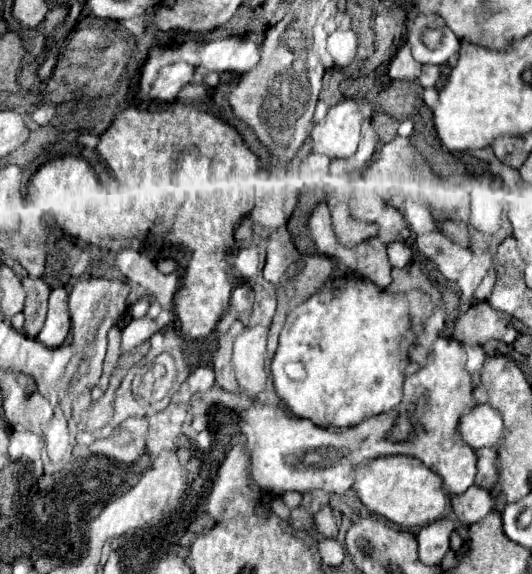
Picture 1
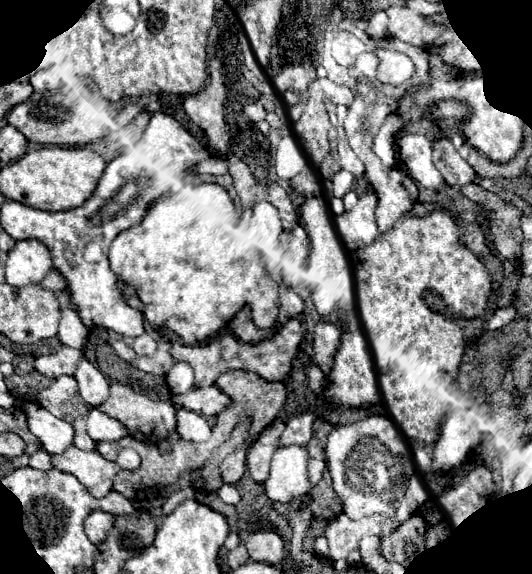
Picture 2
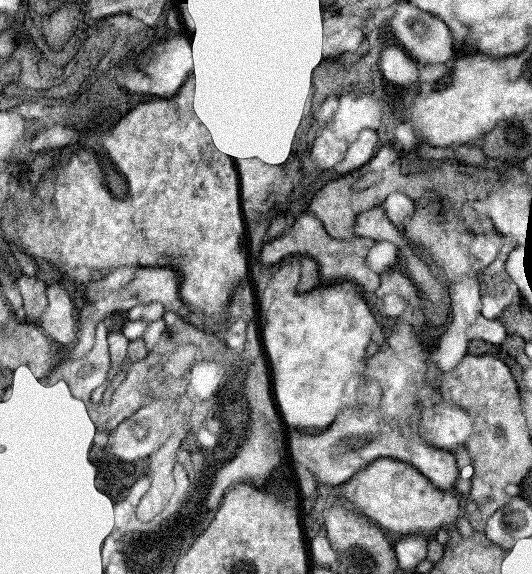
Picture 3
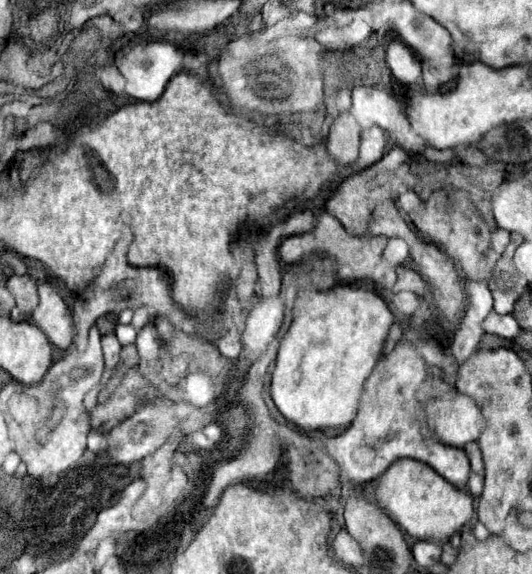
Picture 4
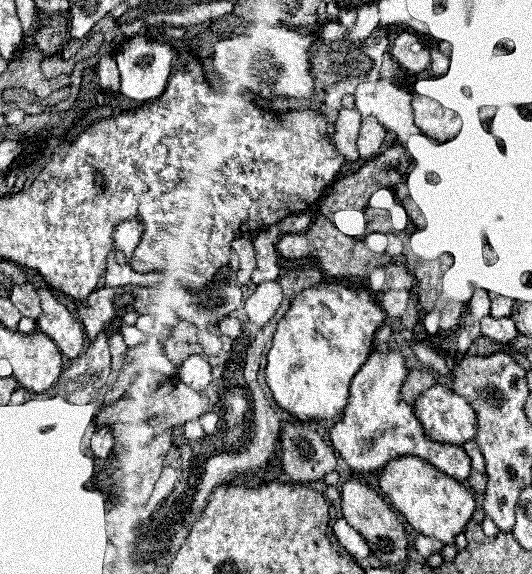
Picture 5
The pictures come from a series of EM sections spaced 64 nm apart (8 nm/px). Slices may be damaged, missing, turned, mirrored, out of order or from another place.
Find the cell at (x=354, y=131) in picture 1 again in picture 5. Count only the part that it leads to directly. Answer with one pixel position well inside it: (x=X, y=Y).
(x=392, y=105)

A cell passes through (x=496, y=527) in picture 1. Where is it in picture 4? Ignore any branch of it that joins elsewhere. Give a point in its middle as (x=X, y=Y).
(x=483, y=572)

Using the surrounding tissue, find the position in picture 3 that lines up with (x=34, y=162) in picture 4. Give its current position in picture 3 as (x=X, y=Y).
(x=44, y=163)

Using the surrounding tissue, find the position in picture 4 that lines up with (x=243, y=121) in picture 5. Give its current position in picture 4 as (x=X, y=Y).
(x=245, y=126)

